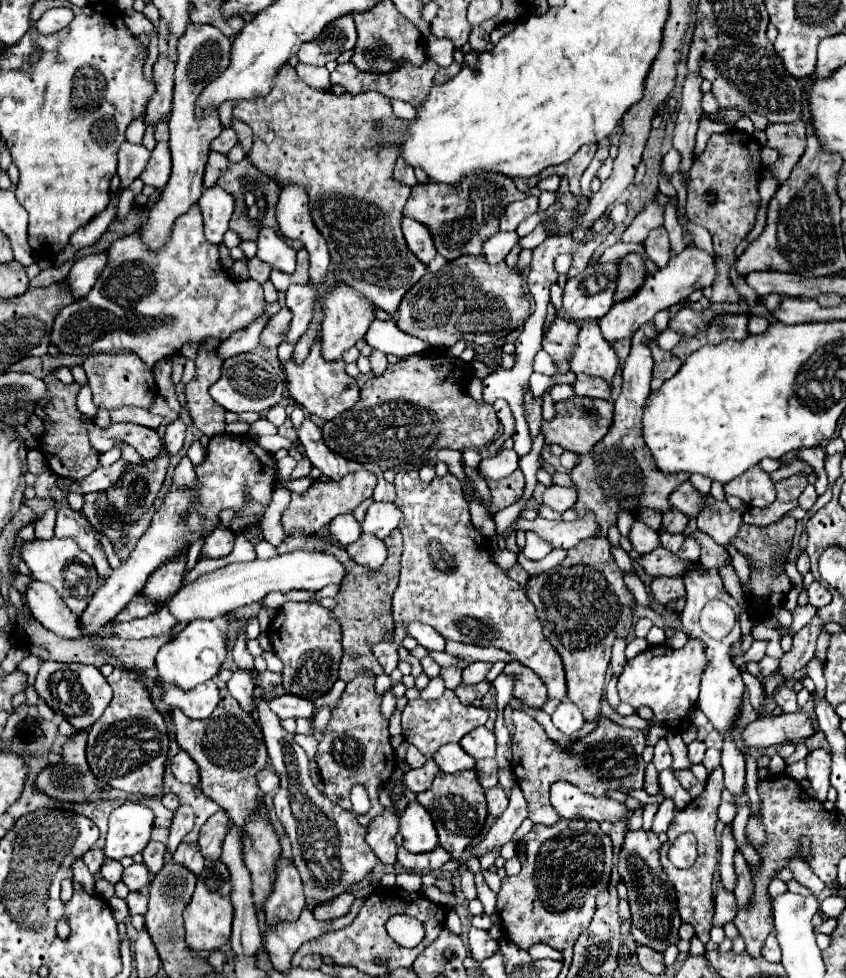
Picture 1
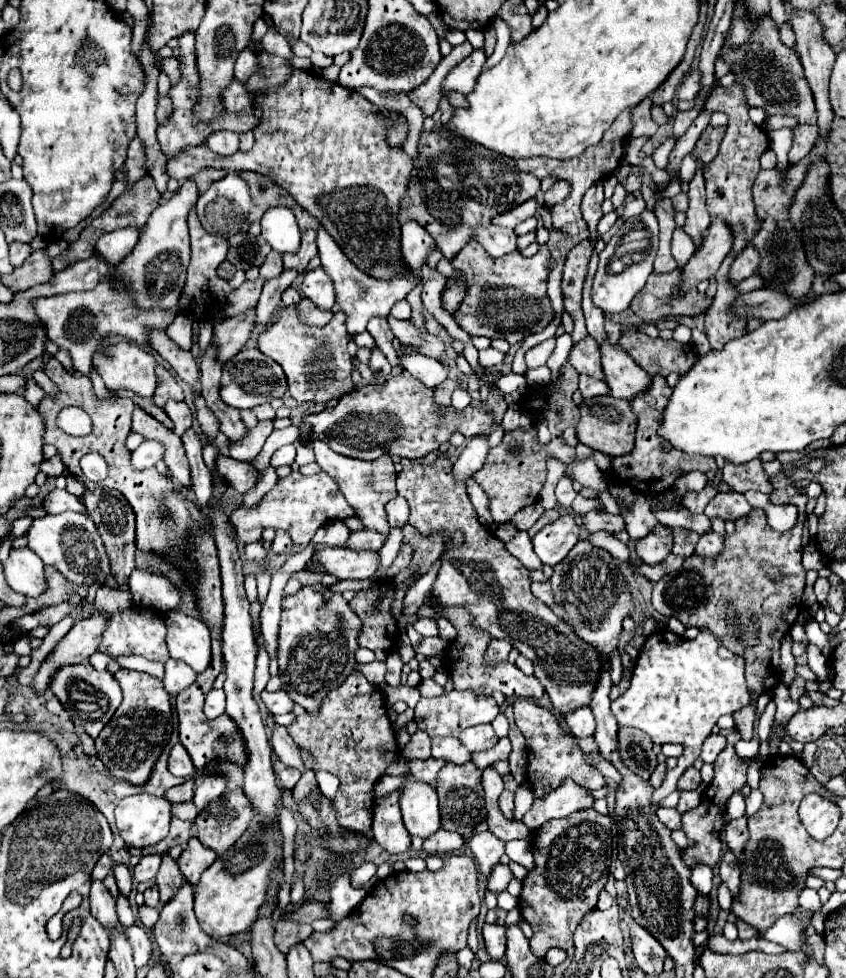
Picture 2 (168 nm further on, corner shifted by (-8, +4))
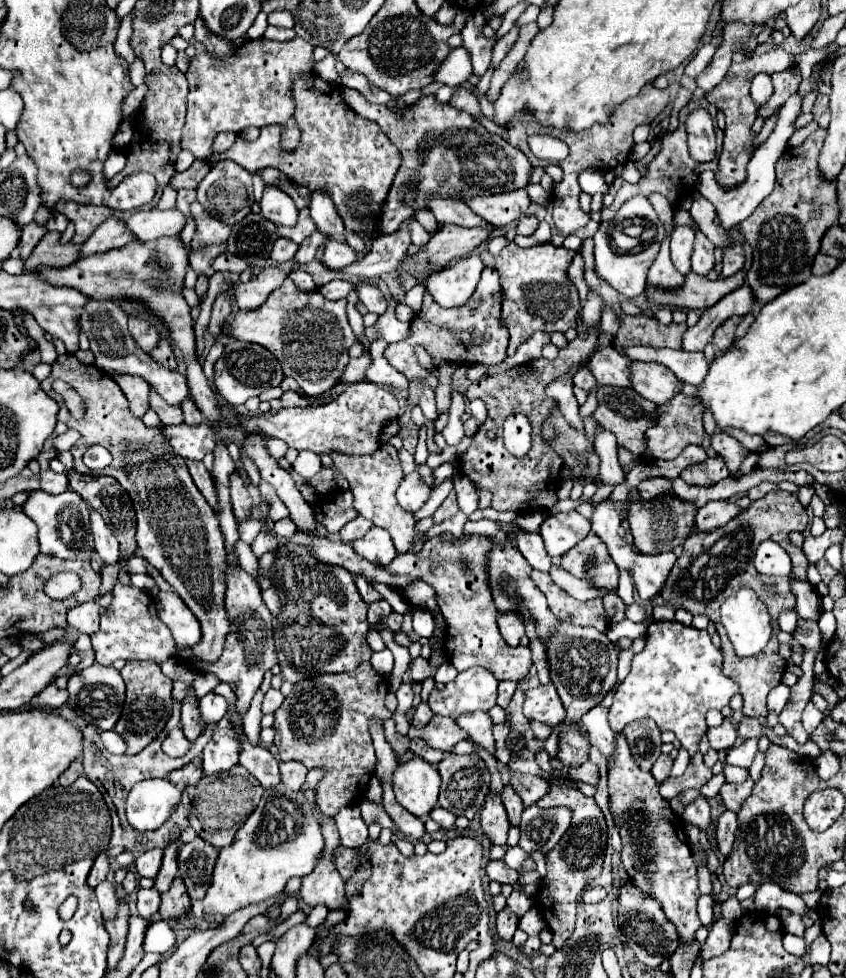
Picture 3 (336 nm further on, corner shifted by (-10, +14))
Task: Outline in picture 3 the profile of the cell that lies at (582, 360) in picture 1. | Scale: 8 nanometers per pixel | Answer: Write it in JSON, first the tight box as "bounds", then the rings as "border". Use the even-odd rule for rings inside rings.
{"bounds":[631,362,681,406],"border":[[[633,362],[631,382],[637,394],[655,402],[657,406],[667,404],[675,394],[681,392],[681,382],[677,376],[669,368],[655,362]]]}

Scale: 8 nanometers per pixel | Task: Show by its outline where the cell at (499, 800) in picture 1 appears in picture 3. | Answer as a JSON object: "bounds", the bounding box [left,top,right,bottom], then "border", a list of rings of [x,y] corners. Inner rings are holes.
{"bounds":[501,786,525,826],"border":[[[505,786],[503,794],[501,794],[501,802],[503,802],[503,806],[505,806],[507,814],[509,814],[509,822],[511,822],[511,826],[519,826],[519,822],[521,822],[521,814],[523,814],[525,806],[523,806],[521,798],[511,790],[511,786]]]}

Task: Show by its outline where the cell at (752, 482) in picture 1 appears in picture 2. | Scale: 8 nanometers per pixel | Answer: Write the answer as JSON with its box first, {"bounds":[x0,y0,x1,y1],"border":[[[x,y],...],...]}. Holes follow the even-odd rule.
{"bounds":[723,460,773,494],"border":[[[751,460],[751,464],[741,464],[741,466],[725,464],[723,480],[733,492],[739,492],[739,494],[745,494],[747,490],[755,490],[763,494],[773,492],[769,474],[763,470],[761,460]]]}

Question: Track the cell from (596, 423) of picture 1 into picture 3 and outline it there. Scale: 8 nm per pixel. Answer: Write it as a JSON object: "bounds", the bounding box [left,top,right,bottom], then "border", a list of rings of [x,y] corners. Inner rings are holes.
{"bounds":[593,386,657,458],"border":[[[599,386],[597,398],[599,398],[599,408],[593,414],[597,426],[611,430],[617,436],[619,446],[643,458],[643,454],[647,452],[645,432],[657,422],[657,404],[641,398],[633,388],[617,388],[617,386]]]}

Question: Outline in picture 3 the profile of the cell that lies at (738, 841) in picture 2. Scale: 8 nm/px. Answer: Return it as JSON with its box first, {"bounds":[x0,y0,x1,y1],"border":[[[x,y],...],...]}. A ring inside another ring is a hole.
{"bounds":[719,778,753,812],"border":[[[747,778],[743,784],[729,784],[729,782],[725,782],[721,786],[721,790],[719,790],[719,796],[725,802],[727,810],[735,812],[737,808],[741,808],[741,802],[751,794],[751,788],[753,788],[753,780],[751,778]]]}

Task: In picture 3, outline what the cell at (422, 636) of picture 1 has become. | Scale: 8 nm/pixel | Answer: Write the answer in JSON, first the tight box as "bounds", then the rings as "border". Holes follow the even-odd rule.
{"bounds":[413,610,435,638],"border":[[[413,610],[413,628],[419,636],[429,638],[435,630],[435,620],[429,610]]]}

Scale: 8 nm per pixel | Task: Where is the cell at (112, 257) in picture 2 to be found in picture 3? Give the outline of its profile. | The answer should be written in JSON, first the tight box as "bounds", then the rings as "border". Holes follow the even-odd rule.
{"bounds":[129,208,187,242],"border":[[[171,208],[171,210],[143,210],[143,212],[135,212],[129,220],[129,230],[143,242],[147,240],[157,240],[163,236],[177,236],[185,224],[187,224],[187,216],[179,210],[179,208]]]}

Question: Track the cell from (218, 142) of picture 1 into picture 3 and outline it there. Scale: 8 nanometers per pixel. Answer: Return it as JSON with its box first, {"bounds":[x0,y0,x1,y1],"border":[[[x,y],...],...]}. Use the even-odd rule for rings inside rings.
{"bounds":[213,132,237,154],"border":[[[231,132],[219,134],[219,136],[215,138],[215,142],[213,142],[213,152],[215,152],[215,154],[227,152],[235,140],[237,140],[237,134],[231,134]]]}

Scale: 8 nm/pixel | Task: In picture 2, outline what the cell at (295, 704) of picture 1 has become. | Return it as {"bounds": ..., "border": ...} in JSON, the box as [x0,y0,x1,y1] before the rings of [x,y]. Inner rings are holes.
{"bounds":[261,690,295,714],"border":[[[263,690],[261,698],[263,698],[263,702],[271,714],[287,714],[295,706],[295,702],[283,690],[279,690],[279,692],[265,692]]]}

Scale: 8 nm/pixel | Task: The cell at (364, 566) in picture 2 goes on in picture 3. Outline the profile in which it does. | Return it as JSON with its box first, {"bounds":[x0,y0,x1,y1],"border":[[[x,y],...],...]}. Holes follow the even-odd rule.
{"bounds":[353,526,397,564],"border":[[[373,526],[363,538],[353,542],[353,550],[357,550],[357,554],[367,558],[369,562],[377,564],[389,564],[397,556],[389,532],[377,526]]]}

